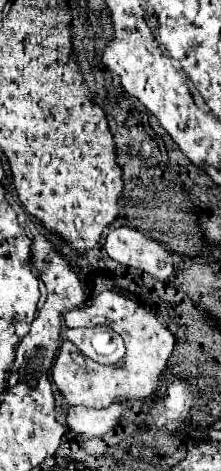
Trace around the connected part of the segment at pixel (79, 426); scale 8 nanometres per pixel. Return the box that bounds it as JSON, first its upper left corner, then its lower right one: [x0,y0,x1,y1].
[65,404,125,438]

